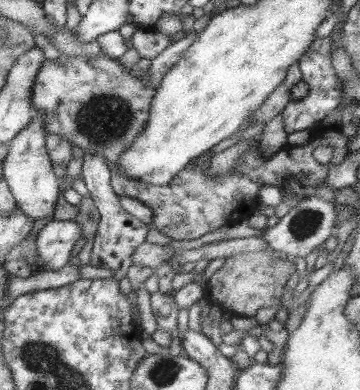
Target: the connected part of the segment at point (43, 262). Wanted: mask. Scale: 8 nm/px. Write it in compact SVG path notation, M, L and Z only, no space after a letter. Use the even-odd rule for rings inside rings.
M50 220L37 232L38 271L59 271L69 261L70 253L82 235L74 221Z

